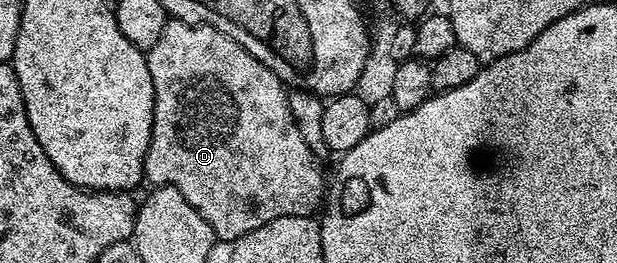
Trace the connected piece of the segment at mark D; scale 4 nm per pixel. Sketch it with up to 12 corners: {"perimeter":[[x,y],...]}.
{"perimeter":[[168,20],[143,175],[220,241],[312,216],[288,86]]}

